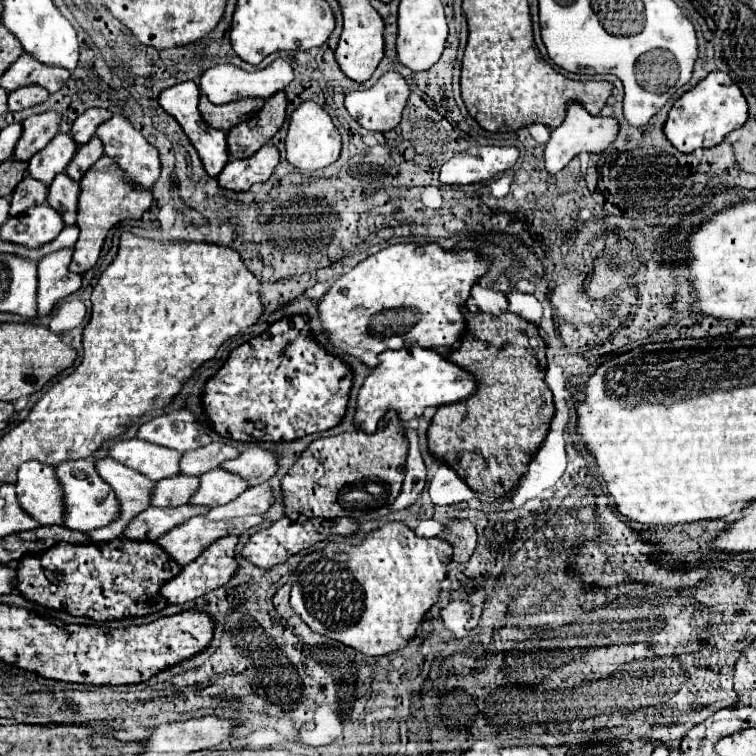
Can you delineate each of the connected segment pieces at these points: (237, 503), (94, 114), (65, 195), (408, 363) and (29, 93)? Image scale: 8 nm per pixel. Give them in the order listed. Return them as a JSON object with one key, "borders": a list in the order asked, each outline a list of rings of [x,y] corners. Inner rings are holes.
{"borders":[[[[261,483],[255,487],[249,487],[245,493],[241,493],[235,501],[223,507],[213,507],[205,517],[209,519],[229,519],[229,517],[247,517],[255,513],[267,513],[269,507],[275,503],[273,491],[269,483]]],[[[89,109],[85,111],[81,117],[77,117],[77,121],[73,123],[73,129],[71,129],[71,139],[77,143],[77,145],[85,145],[93,135],[95,135],[95,129],[105,123],[107,119],[111,119],[113,113],[109,113],[107,109]]],[[[65,173],[57,175],[49,187],[47,193],[47,203],[61,213],[61,219],[65,225],[75,225],[75,215],[77,215],[77,193],[79,193],[79,183],[69,179]]],[[[405,347],[397,351],[385,351],[379,359],[381,363],[365,379],[357,397],[355,425],[367,433],[375,433],[379,419],[389,409],[395,409],[401,421],[411,421],[415,417],[421,417],[427,407],[441,407],[463,401],[477,389],[477,381],[469,371],[453,365],[433,349]]],[[[37,85],[25,87],[25,89],[17,89],[13,93],[9,93],[9,111],[21,111],[33,105],[43,103],[49,97],[49,93],[45,93],[45,89],[37,89]]]]}

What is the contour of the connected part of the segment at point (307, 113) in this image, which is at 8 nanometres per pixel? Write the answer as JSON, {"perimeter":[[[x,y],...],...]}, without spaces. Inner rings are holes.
{"perimeter":[[[305,101],[295,109],[295,113],[291,115],[285,145],[287,145],[287,161],[303,171],[327,167],[335,163],[341,155],[341,135],[333,125],[331,117],[327,115],[327,111],[323,111],[315,101]]]}

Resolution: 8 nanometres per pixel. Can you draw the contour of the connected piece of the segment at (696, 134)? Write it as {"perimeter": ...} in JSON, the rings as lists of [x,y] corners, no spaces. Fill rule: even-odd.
{"perimeter":[[[721,71],[709,73],[697,87],[687,91],[681,99],[677,99],[669,111],[669,119],[665,123],[667,139],[681,151],[691,153],[699,147],[715,147],[725,135],[745,125],[749,117],[747,101],[733,79]]]}

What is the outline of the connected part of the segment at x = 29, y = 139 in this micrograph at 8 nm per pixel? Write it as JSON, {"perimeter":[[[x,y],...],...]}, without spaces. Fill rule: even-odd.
{"perimeter":[[[47,111],[43,115],[33,115],[23,121],[23,133],[15,145],[13,159],[29,161],[37,151],[41,151],[59,131],[59,113]]]}

